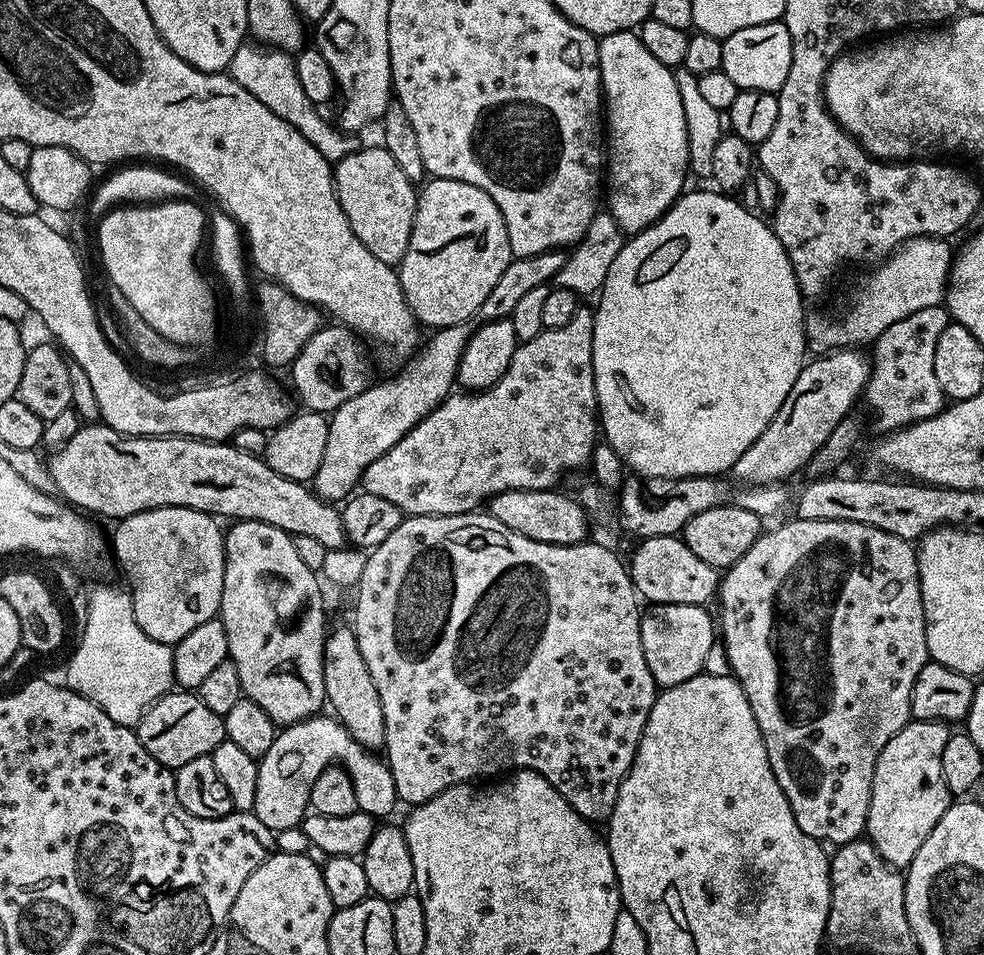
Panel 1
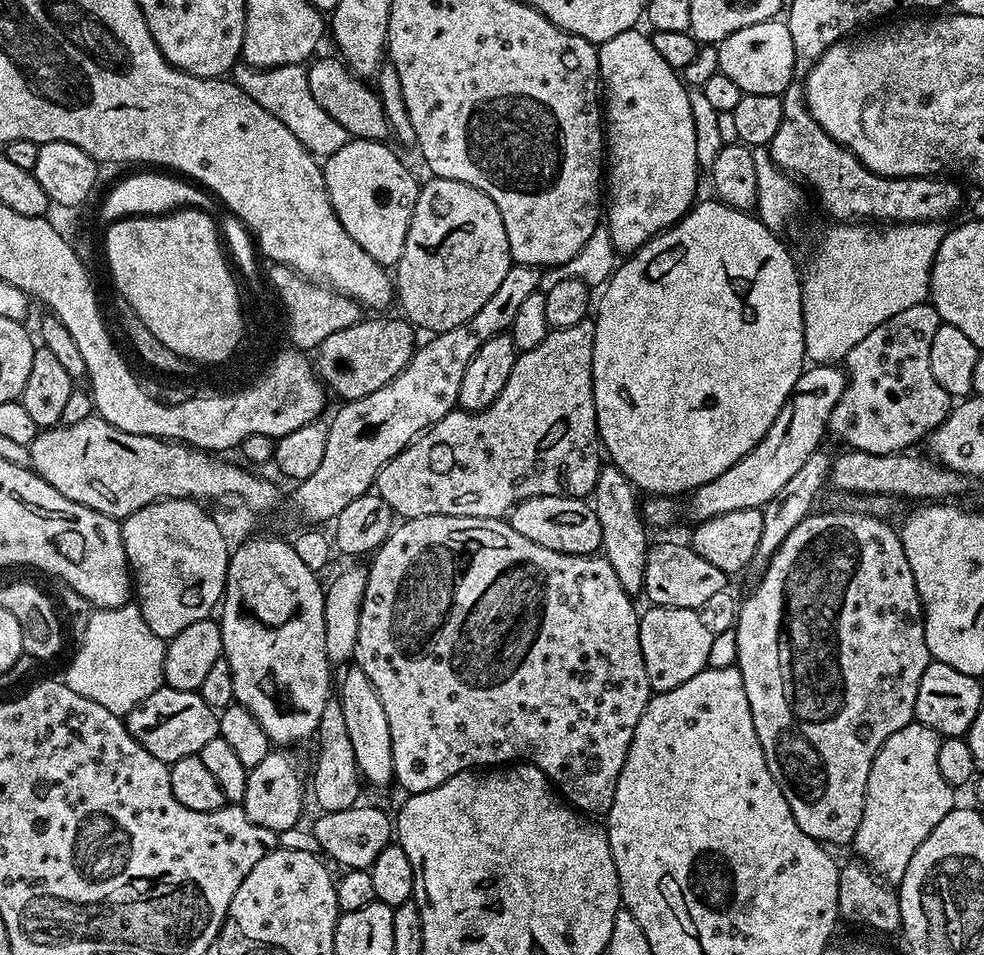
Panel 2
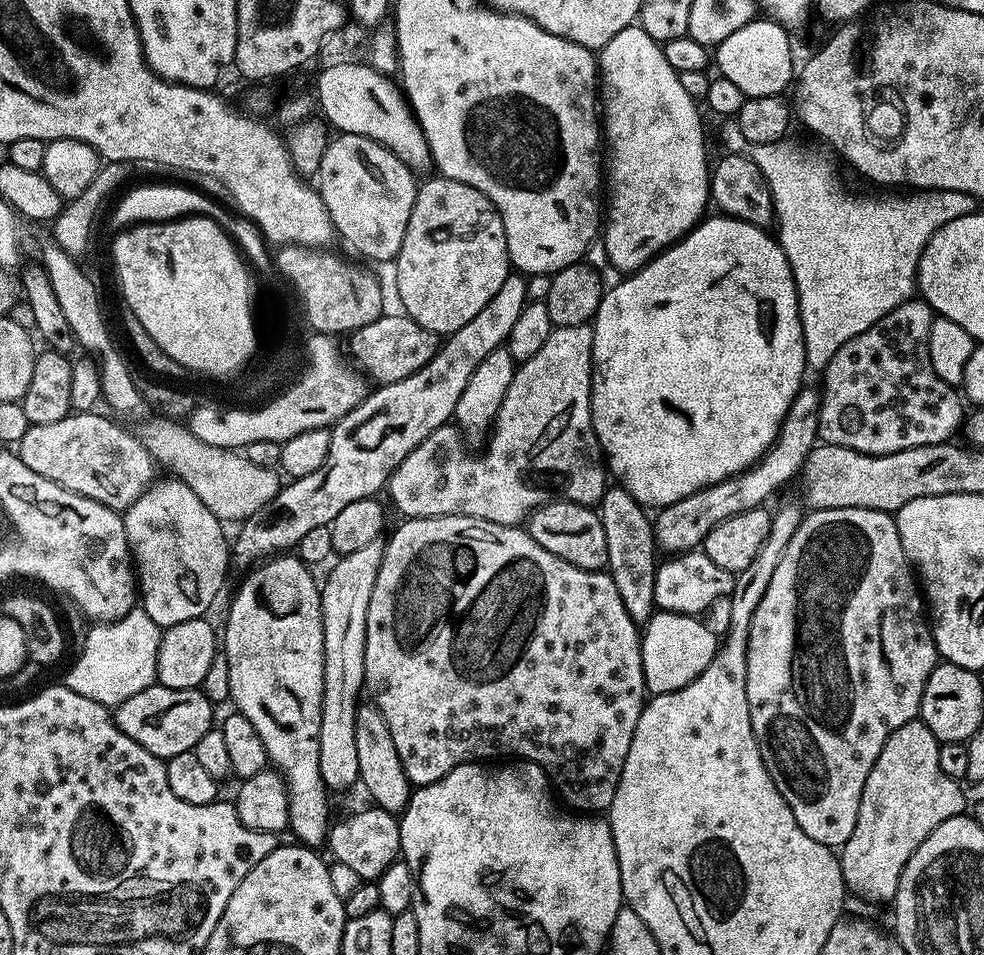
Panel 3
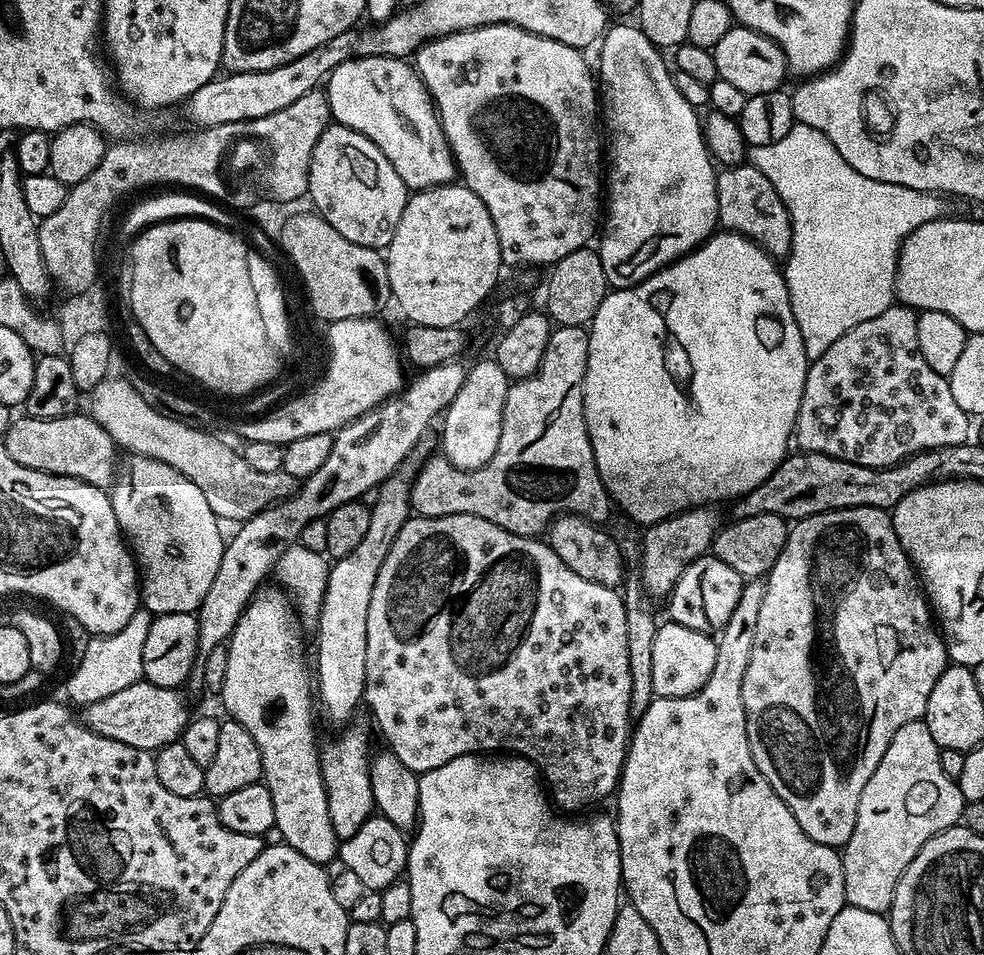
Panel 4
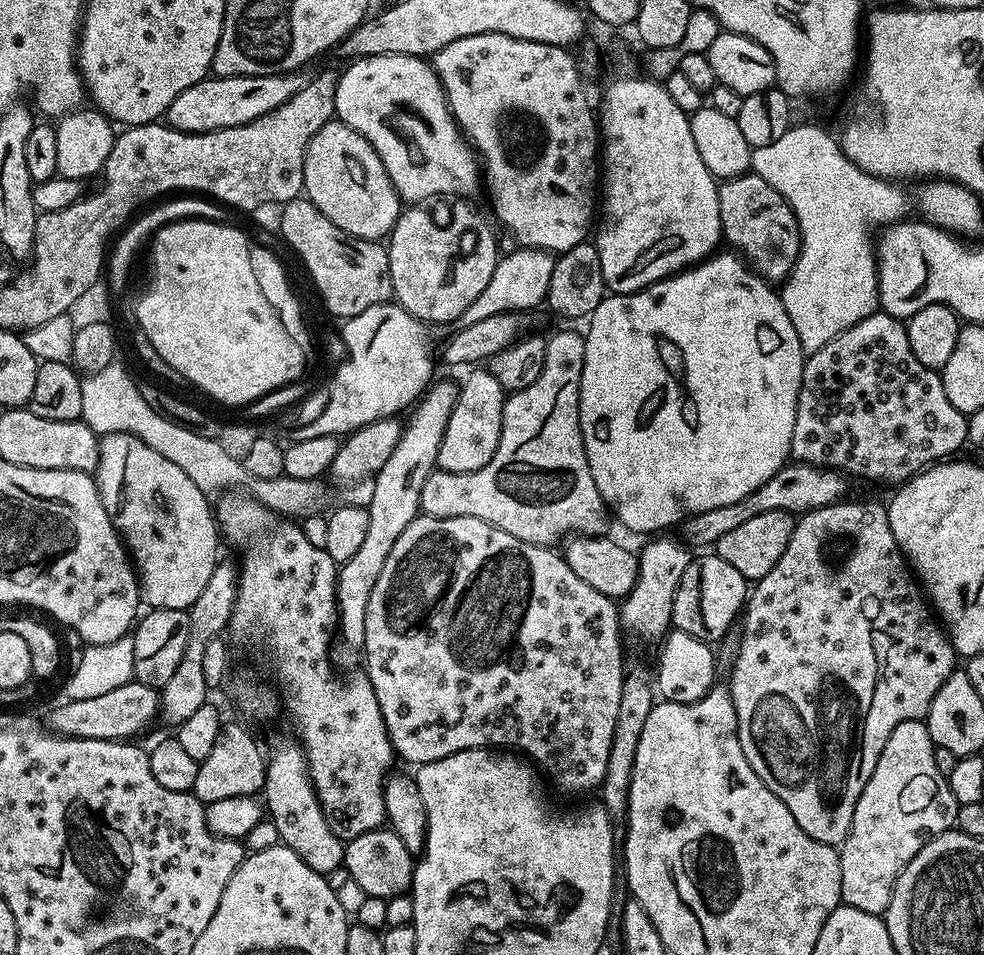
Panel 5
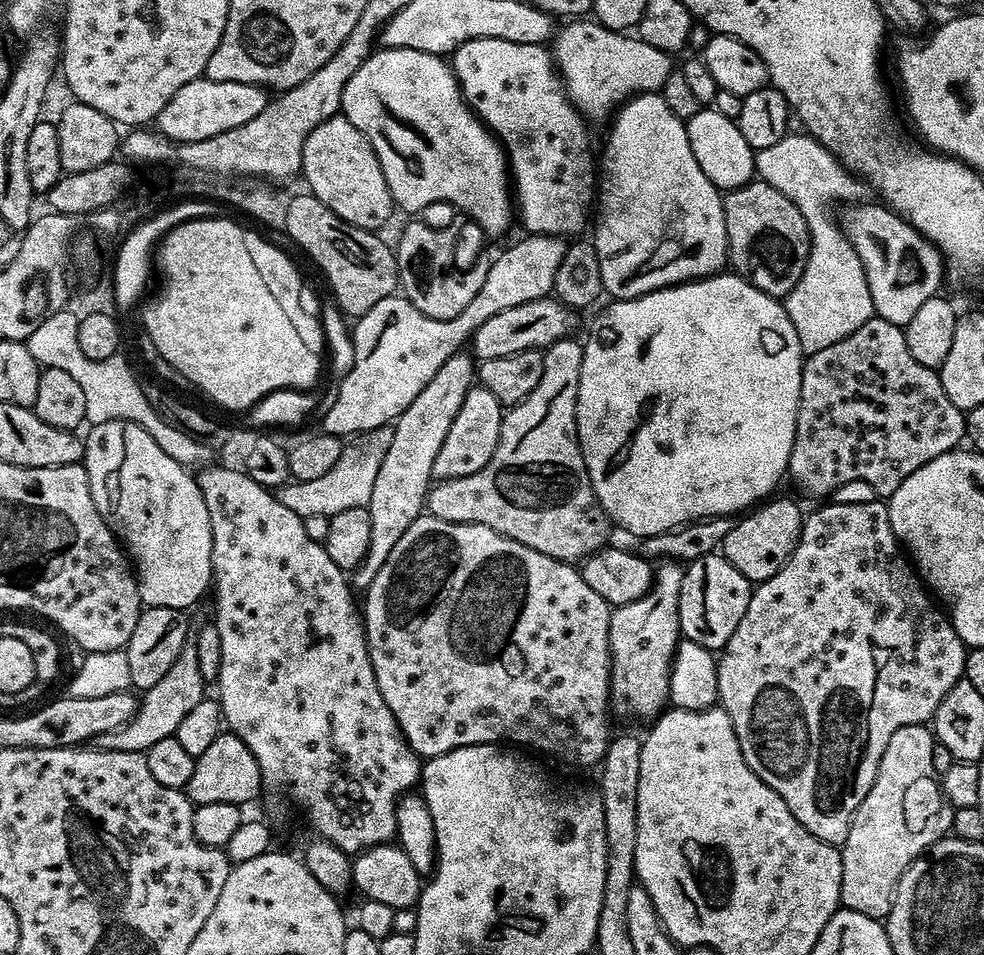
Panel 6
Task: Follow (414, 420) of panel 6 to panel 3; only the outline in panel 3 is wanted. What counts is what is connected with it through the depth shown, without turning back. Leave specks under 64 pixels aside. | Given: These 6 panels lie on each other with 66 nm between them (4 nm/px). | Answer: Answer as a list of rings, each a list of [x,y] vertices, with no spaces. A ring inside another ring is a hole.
[[[377,538],[354,550],[354,554],[339,557],[336,565],[328,572],[328,577],[320,584],[320,609],[322,610],[322,646],[324,647],[324,685],[322,686],[322,726],[318,730],[318,762],[322,772],[322,782],[329,793],[344,792],[357,787],[358,750],[354,746],[354,722],[356,710],[361,701],[359,696],[364,688],[364,655],[366,654],[366,614],[370,614],[370,594],[374,594],[374,581],[384,557],[383,539]]]

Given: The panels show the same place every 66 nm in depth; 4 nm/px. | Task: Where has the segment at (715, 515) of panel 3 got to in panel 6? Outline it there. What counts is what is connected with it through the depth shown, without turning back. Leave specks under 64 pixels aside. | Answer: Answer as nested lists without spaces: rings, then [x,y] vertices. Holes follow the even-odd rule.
[[[664,562],[655,569],[652,590],[629,604],[612,608],[608,645],[612,655],[610,708],[613,713],[655,718],[668,704],[672,655],[682,637],[678,618],[678,594],[682,590],[684,568]]]

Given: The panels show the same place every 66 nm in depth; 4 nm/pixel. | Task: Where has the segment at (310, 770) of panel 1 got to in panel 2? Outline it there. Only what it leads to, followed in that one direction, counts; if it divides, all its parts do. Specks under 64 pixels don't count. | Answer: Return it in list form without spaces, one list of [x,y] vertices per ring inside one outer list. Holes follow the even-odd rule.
[[[288,750],[269,751],[258,766],[248,769],[246,778],[246,794],[243,810],[250,822],[258,822],[258,826],[266,826],[266,830],[277,834],[297,827],[301,823],[300,811],[306,800],[306,776],[300,773],[300,764]]]

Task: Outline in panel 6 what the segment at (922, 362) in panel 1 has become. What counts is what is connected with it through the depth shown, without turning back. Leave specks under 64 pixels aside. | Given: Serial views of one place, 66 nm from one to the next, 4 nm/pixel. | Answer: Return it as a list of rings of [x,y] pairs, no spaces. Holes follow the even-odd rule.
[[[879,318],[866,321],[854,334],[842,338],[842,342],[834,342],[834,346],[826,346],[826,350],[818,350],[814,355],[807,357],[804,362],[804,373],[802,374],[802,390],[800,391],[800,405],[798,406],[798,418],[796,419],[796,433],[794,434],[794,446],[790,454],[787,475],[792,476],[792,480],[808,496],[828,496],[835,488],[840,488],[843,484],[869,484],[873,488],[875,495],[880,498],[887,498],[918,470],[918,466],[926,466],[934,458],[942,454],[953,451],[956,444],[966,436],[966,416],[950,398],[946,398],[946,390],[942,390],[940,373],[937,369],[922,366],[910,354],[910,346],[906,346],[904,329],[899,324],[891,324]]]

